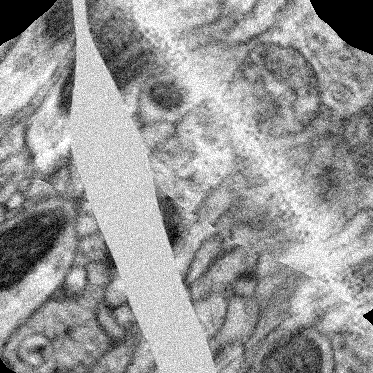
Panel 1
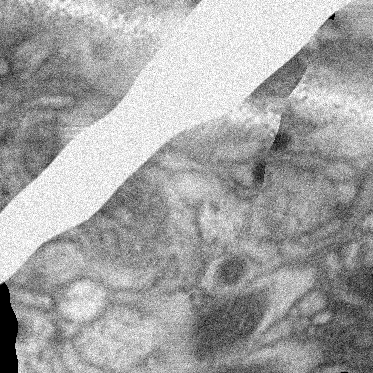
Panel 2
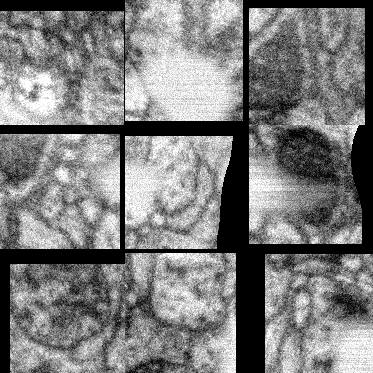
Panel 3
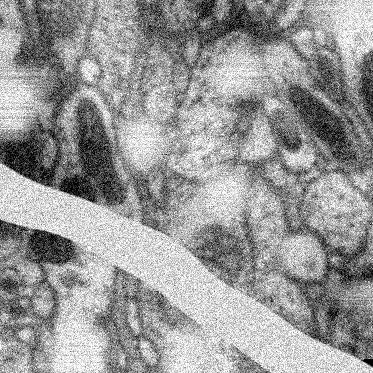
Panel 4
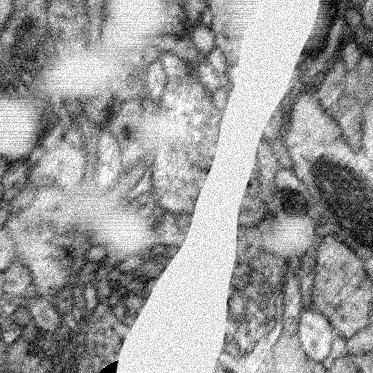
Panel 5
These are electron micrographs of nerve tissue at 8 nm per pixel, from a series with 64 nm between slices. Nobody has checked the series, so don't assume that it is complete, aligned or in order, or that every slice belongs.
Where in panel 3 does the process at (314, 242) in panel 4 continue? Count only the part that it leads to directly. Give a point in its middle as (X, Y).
(134, 204)

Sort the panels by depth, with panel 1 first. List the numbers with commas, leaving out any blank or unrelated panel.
1, 3, 5, 2, 4

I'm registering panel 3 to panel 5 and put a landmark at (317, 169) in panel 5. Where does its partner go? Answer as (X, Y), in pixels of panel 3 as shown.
(281, 127)

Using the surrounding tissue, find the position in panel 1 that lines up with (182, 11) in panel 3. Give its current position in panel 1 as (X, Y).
(295, 287)

